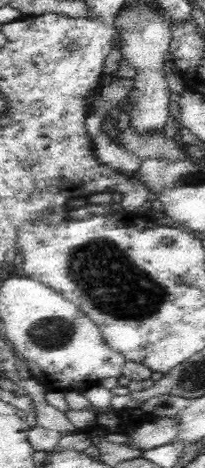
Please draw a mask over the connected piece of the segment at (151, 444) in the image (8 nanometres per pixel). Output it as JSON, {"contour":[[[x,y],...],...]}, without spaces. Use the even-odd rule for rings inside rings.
{"contour":[[[154,417],[148,423],[136,426],[132,433],[128,433],[124,446],[144,452],[157,449],[162,445],[172,443],[172,439],[178,435],[178,421],[170,417]]]}

